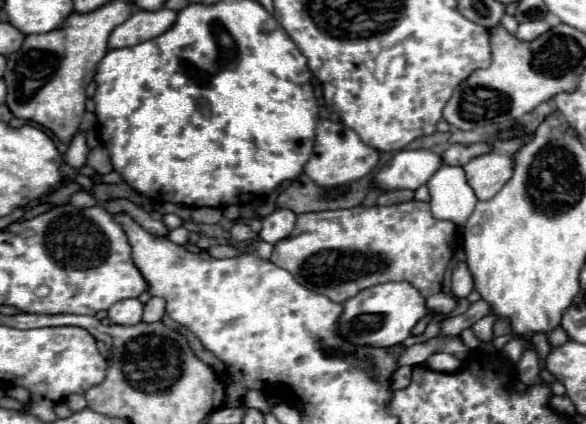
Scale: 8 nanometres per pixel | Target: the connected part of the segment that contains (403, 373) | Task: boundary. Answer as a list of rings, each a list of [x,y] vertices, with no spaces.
[[[412,367],[396,369],[396,371],[392,373],[392,383],[390,383],[390,389],[392,389],[392,391],[404,389],[404,387],[410,383],[410,373],[412,373]]]

